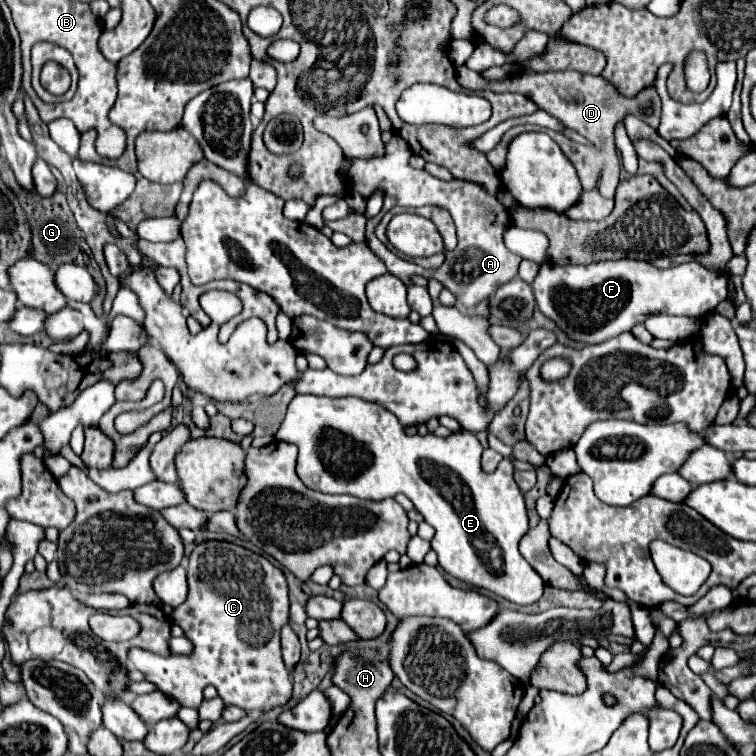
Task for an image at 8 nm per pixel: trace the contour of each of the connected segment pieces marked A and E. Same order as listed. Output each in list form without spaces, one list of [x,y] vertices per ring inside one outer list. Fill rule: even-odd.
[[[393,136],[385,144],[385,154],[381,154],[381,158],[379,156],[357,158],[351,164],[347,180],[353,190],[357,190],[363,196],[371,196],[371,192],[377,188],[385,190],[383,210],[377,216],[367,220],[367,232],[365,232],[367,244],[385,262],[387,270],[393,276],[401,278],[405,284],[409,282],[411,274],[435,278],[457,298],[459,306],[473,308],[479,302],[483,302],[485,298],[489,298],[491,292],[495,292],[501,284],[505,284],[517,276],[521,256],[509,252],[501,240],[501,234],[511,224],[509,210],[495,196],[489,196],[481,186],[477,186],[473,182],[463,182],[463,180],[445,182],[445,180],[433,178],[425,170],[411,168],[409,158],[411,158],[409,144],[401,136]],[[427,204],[437,204],[437,206],[447,208],[451,212],[455,228],[457,228],[457,240],[459,240],[457,248],[445,256],[445,262],[439,268],[431,268],[431,270],[421,268],[417,264],[407,264],[403,258],[389,252],[373,234],[379,220],[385,216],[385,212],[389,212],[394,206],[418,208],[427,206]]]
[[[297,394],[291,400],[287,416],[275,438],[297,444],[297,476],[307,488],[313,488],[323,494],[351,494],[357,498],[371,500],[405,494],[423,514],[425,522],[435,528],[431,548],[439,556],[439,566],[451,576],[477,588],[485,588],[519,606],[533,604],[541,598],[545,582],[519,552],[519,542],[529,530],[529,516],[525,508],[525,498],[513,480],[513,464],[503,458],[495,472],[485,472],[481,468],[483,446],[475,438],[475,434],[457,430],[447,438],[439,438],[433,434],[407,436],[397,418],[379,404],[353,396],[327,398]]]

